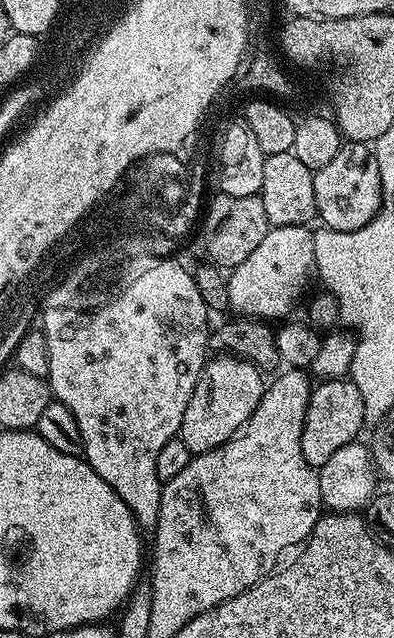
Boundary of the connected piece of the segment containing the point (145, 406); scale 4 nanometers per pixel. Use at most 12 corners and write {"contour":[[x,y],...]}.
{"contour":[[174,259],[97,317],[49,313],[85,460],[157,528],[155,463],[211,312]]}

